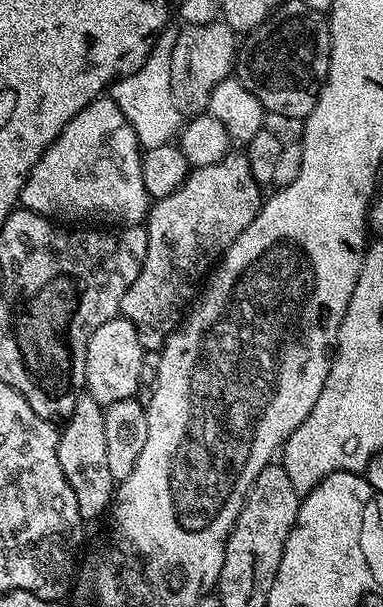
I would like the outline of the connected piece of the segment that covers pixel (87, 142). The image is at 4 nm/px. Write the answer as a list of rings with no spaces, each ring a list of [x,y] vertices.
[[[109,95],[98,97],[88,107],[84,107],[60,131],[58,138],[40,155],[36,167],[28,175],[22,188],[20,198],[21,208],[30,209],[41,217],[62,219],[71,217],[71,222],[82,223],[85,217],[91,217],[91,222],[115,221],[115,226],[125,227],[145,222],[150,211],[152,198],[144,191],[144,175],[140,175],[143,148],[136,139],[136,131],[128,119],[124,119],[124,111],[116,107]]]

